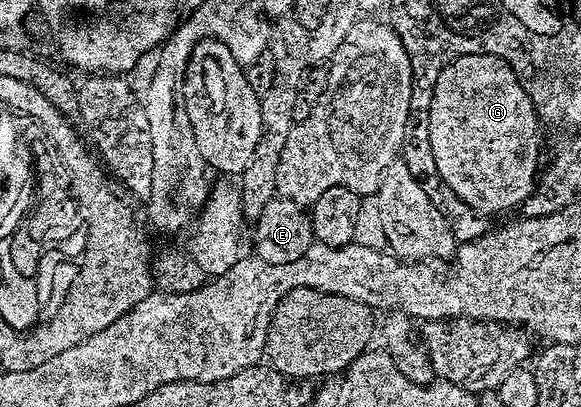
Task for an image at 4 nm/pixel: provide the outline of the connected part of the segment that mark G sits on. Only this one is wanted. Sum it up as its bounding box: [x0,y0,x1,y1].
[425,53,541,215]

